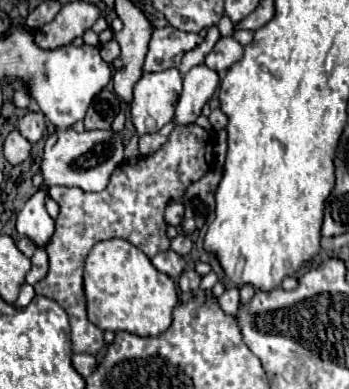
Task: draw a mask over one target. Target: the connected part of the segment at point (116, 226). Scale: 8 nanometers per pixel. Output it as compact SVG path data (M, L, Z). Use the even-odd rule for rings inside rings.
M176 125L174 131L170 133L168 141L152 155L140 157L134 165L122 163L114 169L110 183L104 191L100 193L86 193L76 187L50 187L48 195L60 205L60 213L56 217L56 231L46 243L46 253L50 259L50 271L48 275L34 285L36 295L46 295L54 299L60 307L66 309L70 317L70 327L72 327L72 351L74 353L92 353L96 355L104 347L104 331L98 329L92 321L88 321L86 315L86 301L84 301L84 289L82 289L82 269L86 255L90 249L106 239L120 237L136 245L140 251L146 253L146 257L154 257L160 251L170 249L170 239L166 237L166 221L164 221L164 211L170 201L180 201L186 187L198 179L202 179L210 171L210 147L212 147L212 133L202 129L200 125Z

